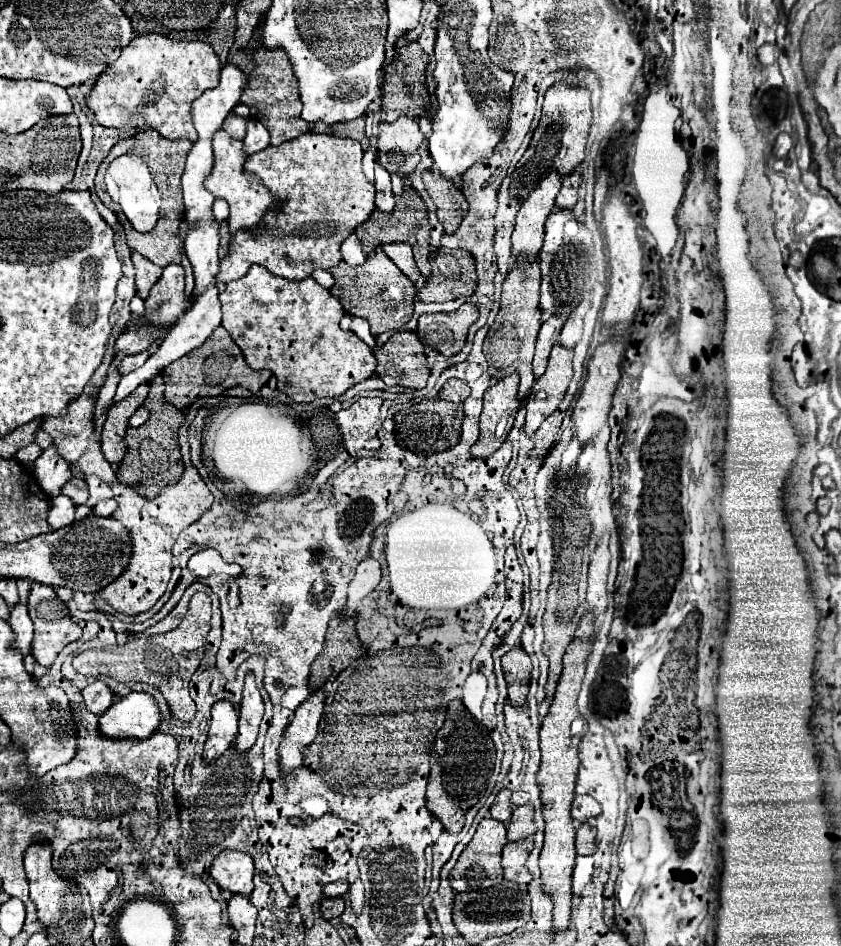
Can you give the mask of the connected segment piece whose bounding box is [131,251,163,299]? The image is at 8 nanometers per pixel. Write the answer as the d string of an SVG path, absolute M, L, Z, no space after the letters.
M133 251L133 255L131 255L131 259L133 259L133 265L135 265L135 281L137 281L137 295L139 297L149 297L149 291L151 291L151 287L159 281L159 277L161 277L161 267L157 267L155 263L151 263L149 259L145 259L143 255L139 255L139 253L135 253Z

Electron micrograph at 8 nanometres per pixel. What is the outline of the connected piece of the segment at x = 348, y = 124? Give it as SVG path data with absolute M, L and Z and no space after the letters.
M359 117L355 121L345 121L345 123L333 123L333 125L325 125L325 123L313 123L311 131L315 133L331 133L335 137L353 137L357 139L363 149L369 149L369 139L365 137L365 121Z

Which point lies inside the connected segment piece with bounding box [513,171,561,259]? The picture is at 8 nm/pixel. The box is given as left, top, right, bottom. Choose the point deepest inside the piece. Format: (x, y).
(530, 226)

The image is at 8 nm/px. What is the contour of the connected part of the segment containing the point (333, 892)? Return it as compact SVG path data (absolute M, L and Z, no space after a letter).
M345 879L341 881L333 881L329 885L325 885L325 897L343 897L349 889L349 883Z

